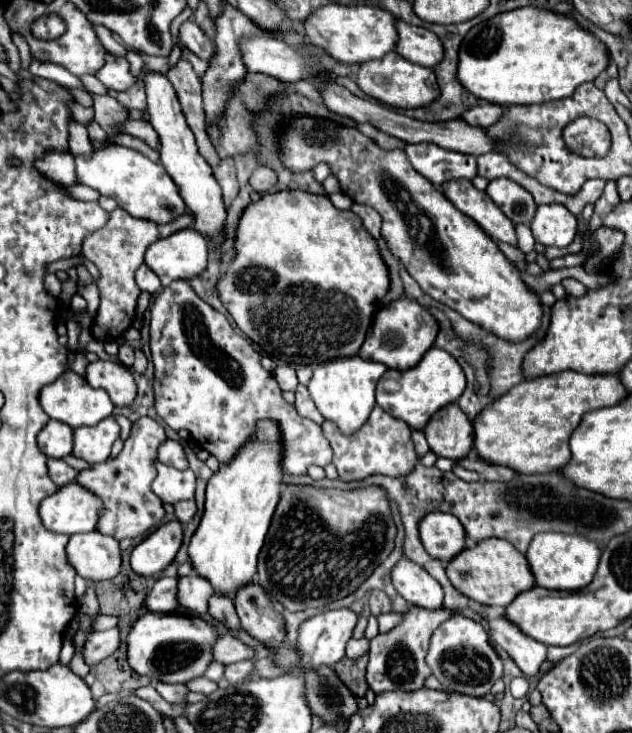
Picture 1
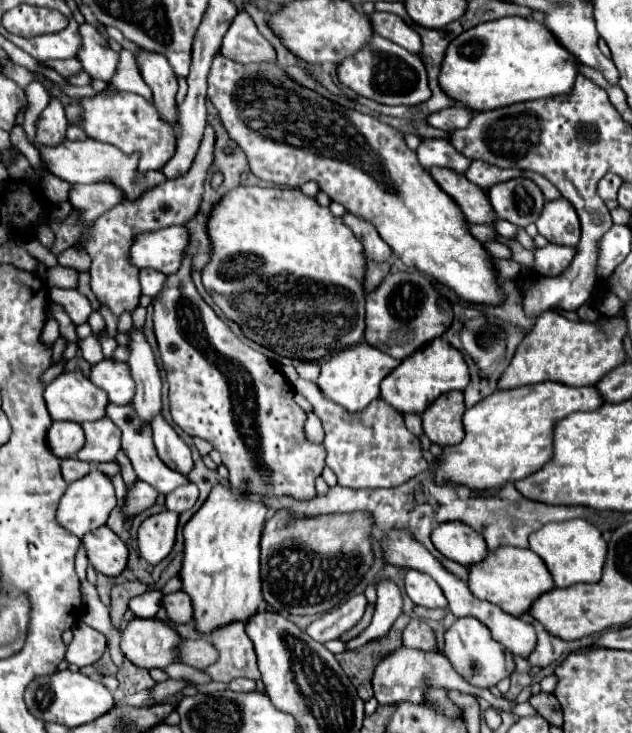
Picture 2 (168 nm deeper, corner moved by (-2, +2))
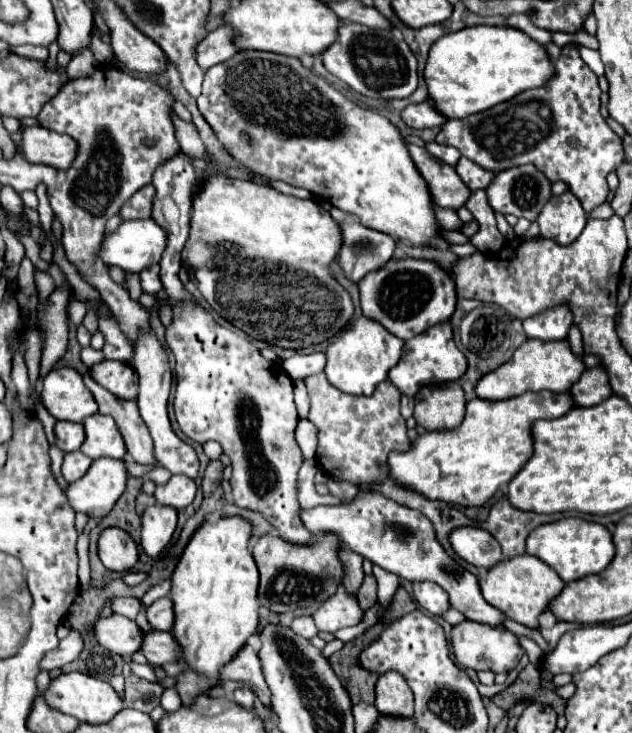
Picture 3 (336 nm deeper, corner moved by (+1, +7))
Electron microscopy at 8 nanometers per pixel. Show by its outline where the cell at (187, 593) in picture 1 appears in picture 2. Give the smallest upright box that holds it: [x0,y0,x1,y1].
[162,592,192,624]

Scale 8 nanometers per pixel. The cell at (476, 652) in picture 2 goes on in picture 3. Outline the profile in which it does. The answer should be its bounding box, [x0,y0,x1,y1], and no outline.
[451,621,525,673]

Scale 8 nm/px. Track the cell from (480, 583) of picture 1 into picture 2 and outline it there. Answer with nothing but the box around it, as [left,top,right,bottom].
[468,546,554,616]

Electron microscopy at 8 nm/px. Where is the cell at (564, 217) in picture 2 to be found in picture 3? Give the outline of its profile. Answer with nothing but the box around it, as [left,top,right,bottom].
[537,191,587,245]

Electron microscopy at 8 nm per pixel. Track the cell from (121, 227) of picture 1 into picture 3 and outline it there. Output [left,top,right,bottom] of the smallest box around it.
[119,185,155,221]

